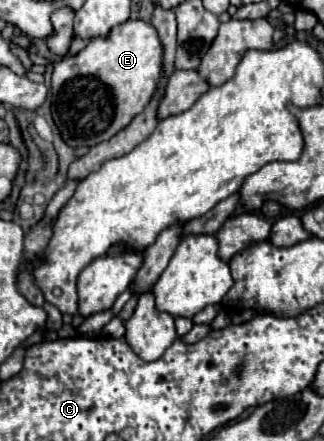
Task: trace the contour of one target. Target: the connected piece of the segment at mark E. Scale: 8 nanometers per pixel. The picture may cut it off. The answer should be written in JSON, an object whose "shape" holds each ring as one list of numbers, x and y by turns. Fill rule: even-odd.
{"shape":[[126,20,106,36,92,42,78,54,54,64,52,74,52,116,64,142,86,150,110,140,132,122,152,100,162,80,162,42,156,28,144,20]]}

